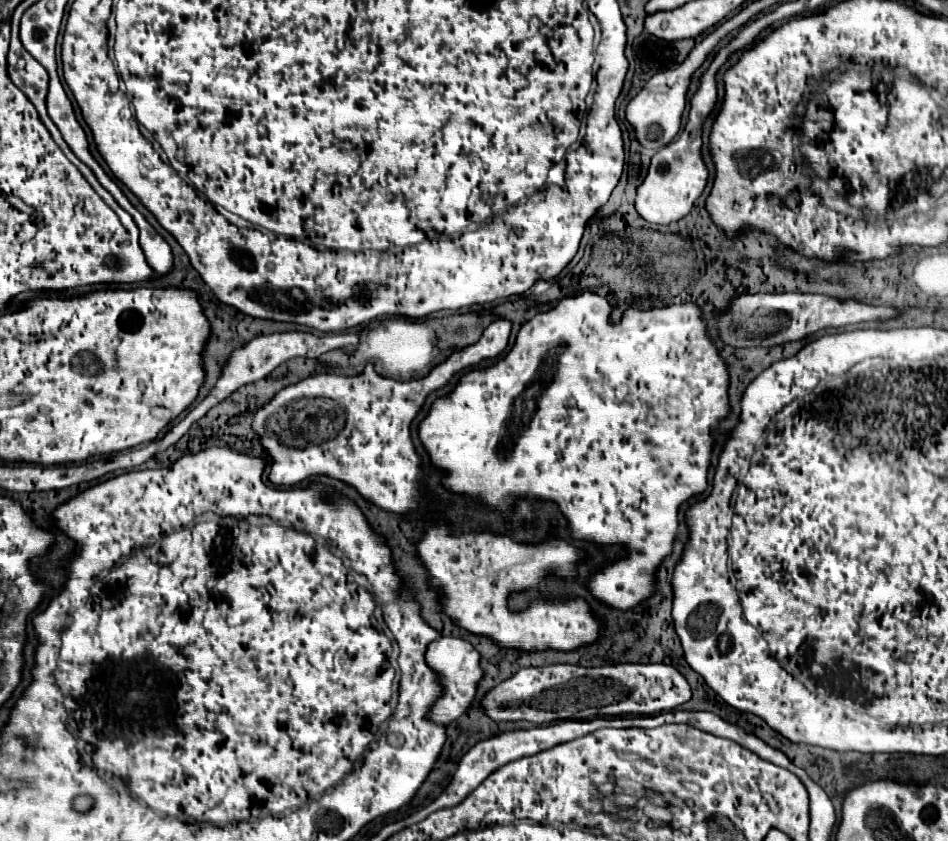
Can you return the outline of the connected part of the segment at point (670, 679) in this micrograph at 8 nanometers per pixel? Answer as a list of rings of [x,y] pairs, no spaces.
[[[574,664],[530,666],[498,684],[482,700],[486,714],[496,720],[530,720],[550,724],[554,720],[590,720],[600,716],[658,714],[676,710],[692,696],[686,678],[668,664],[612,664],[584,668]]]

